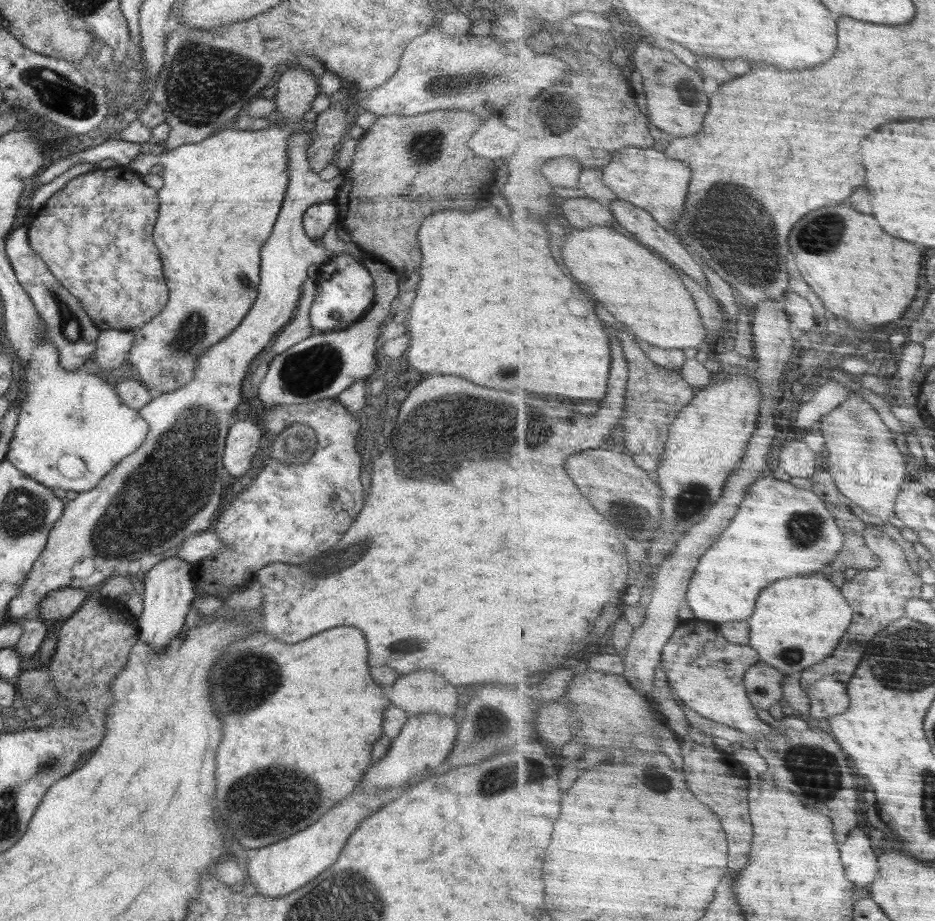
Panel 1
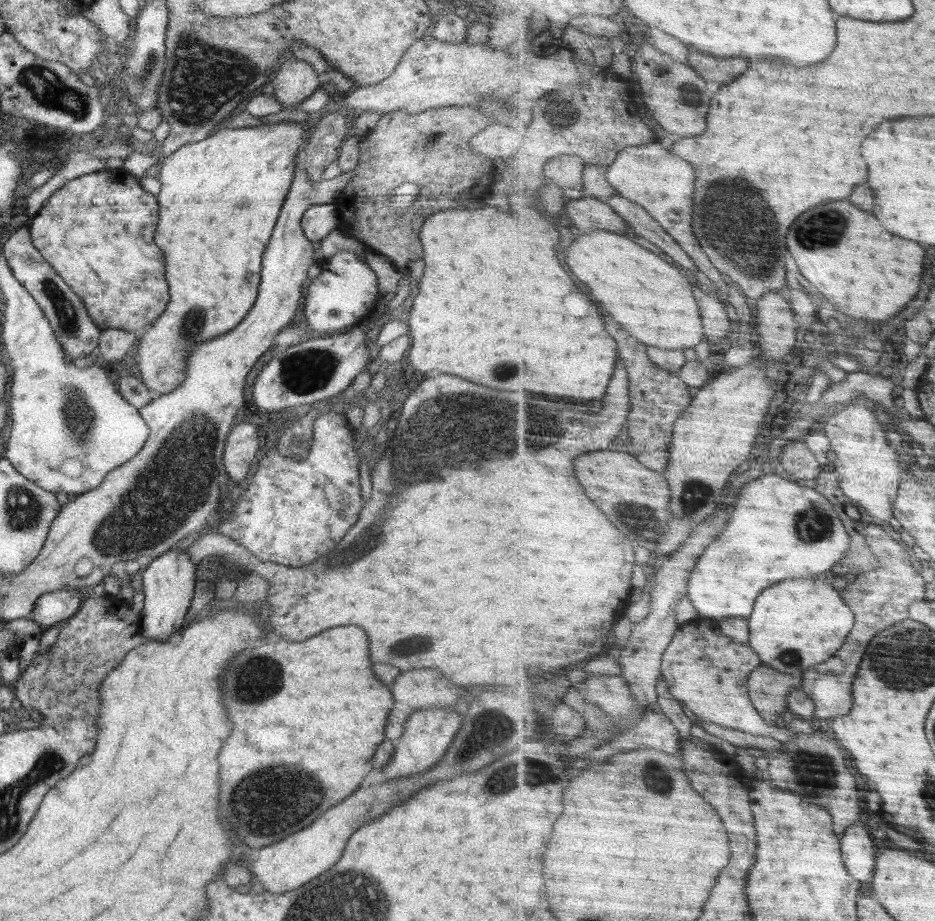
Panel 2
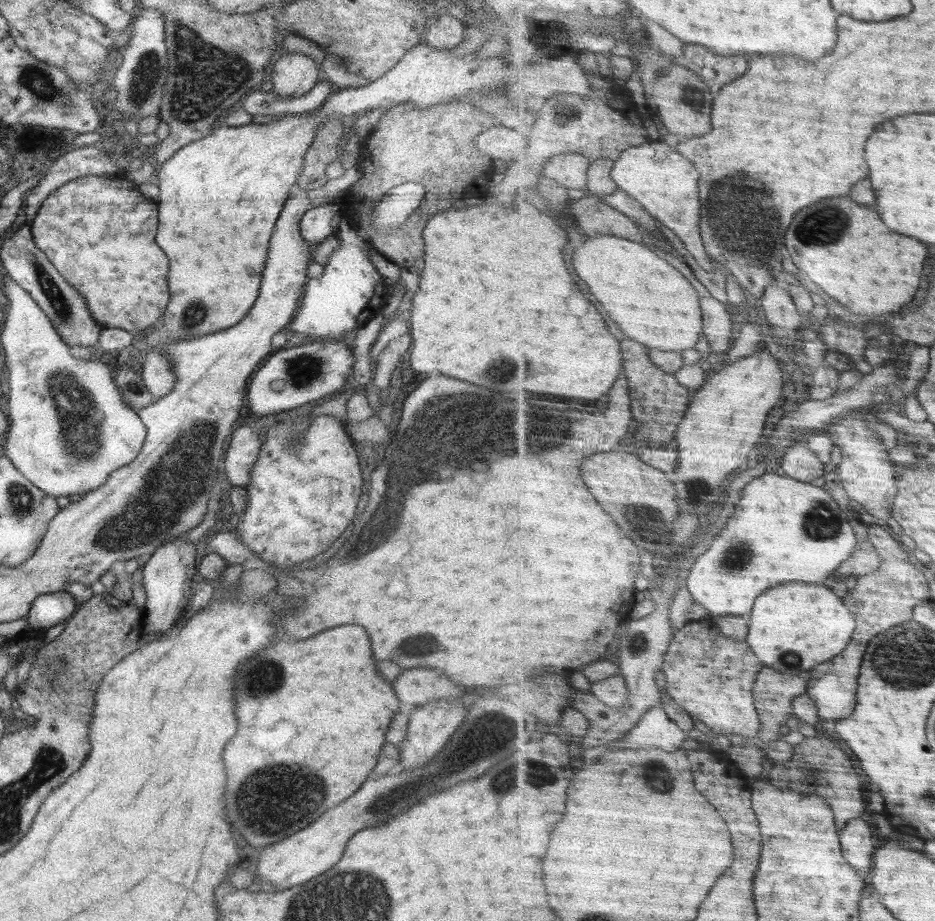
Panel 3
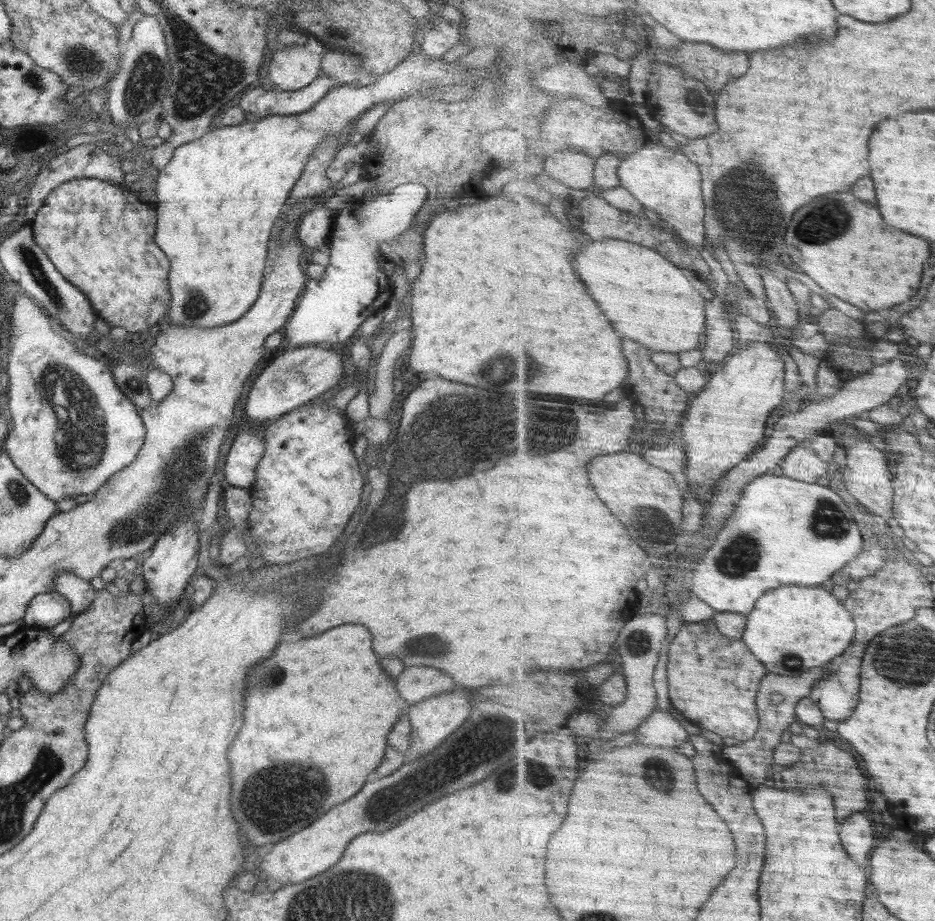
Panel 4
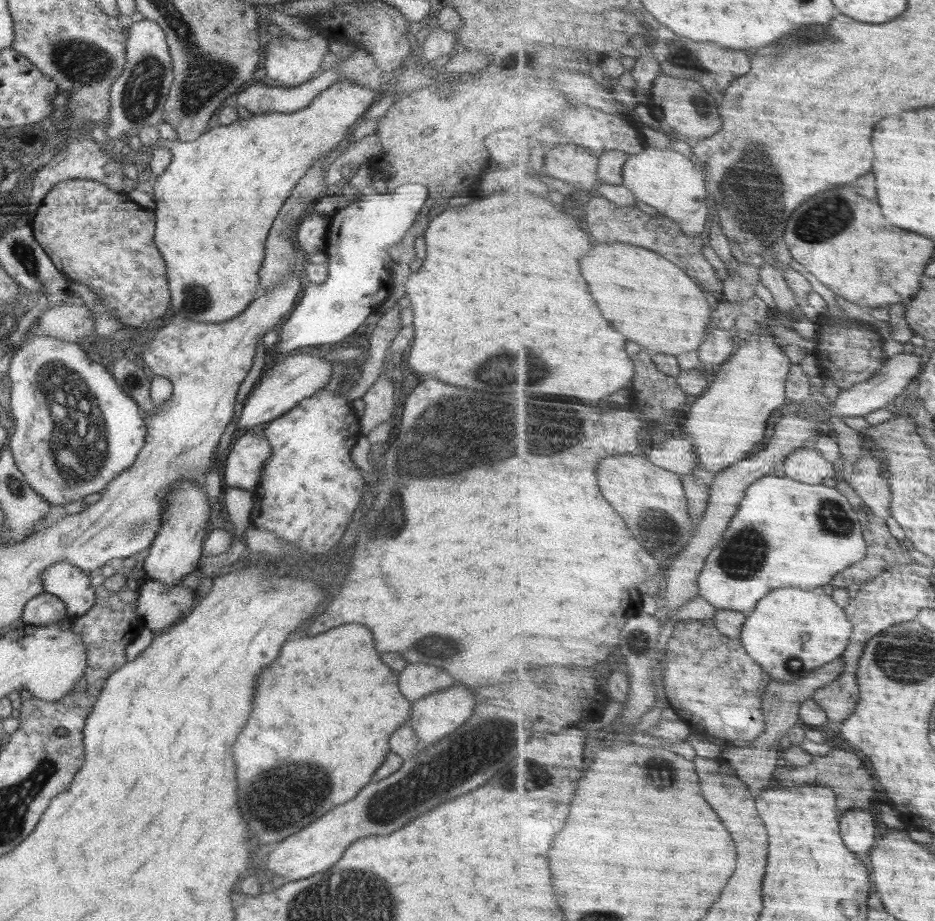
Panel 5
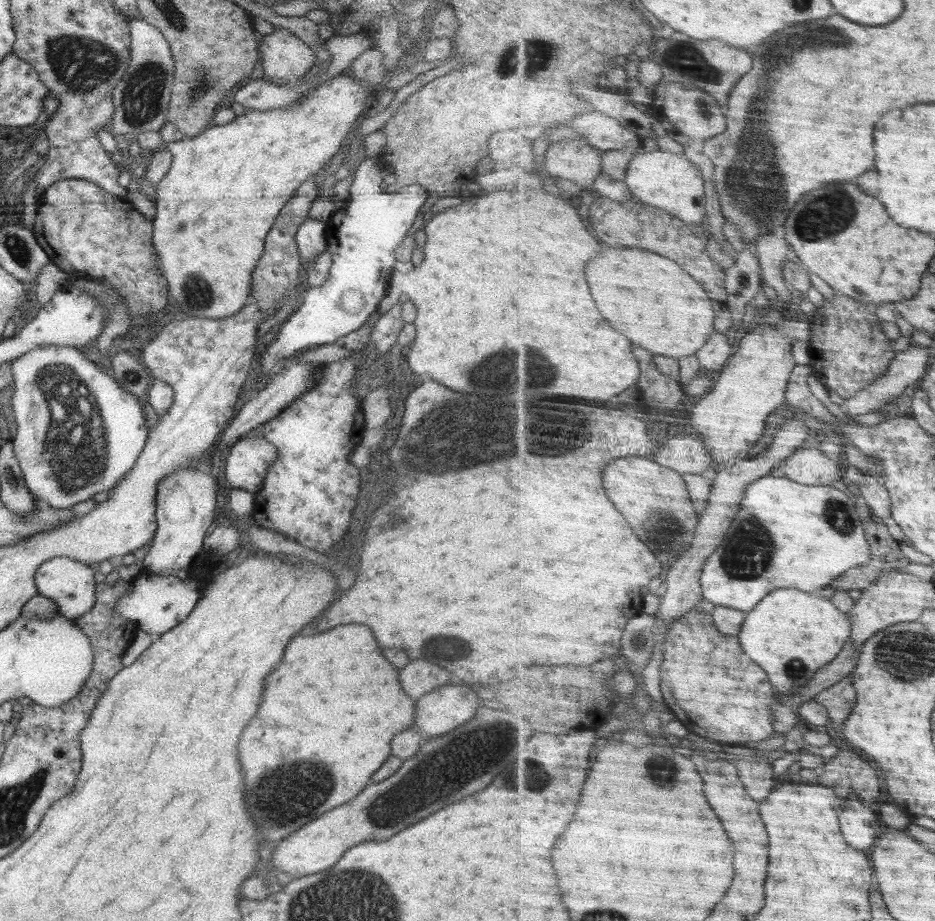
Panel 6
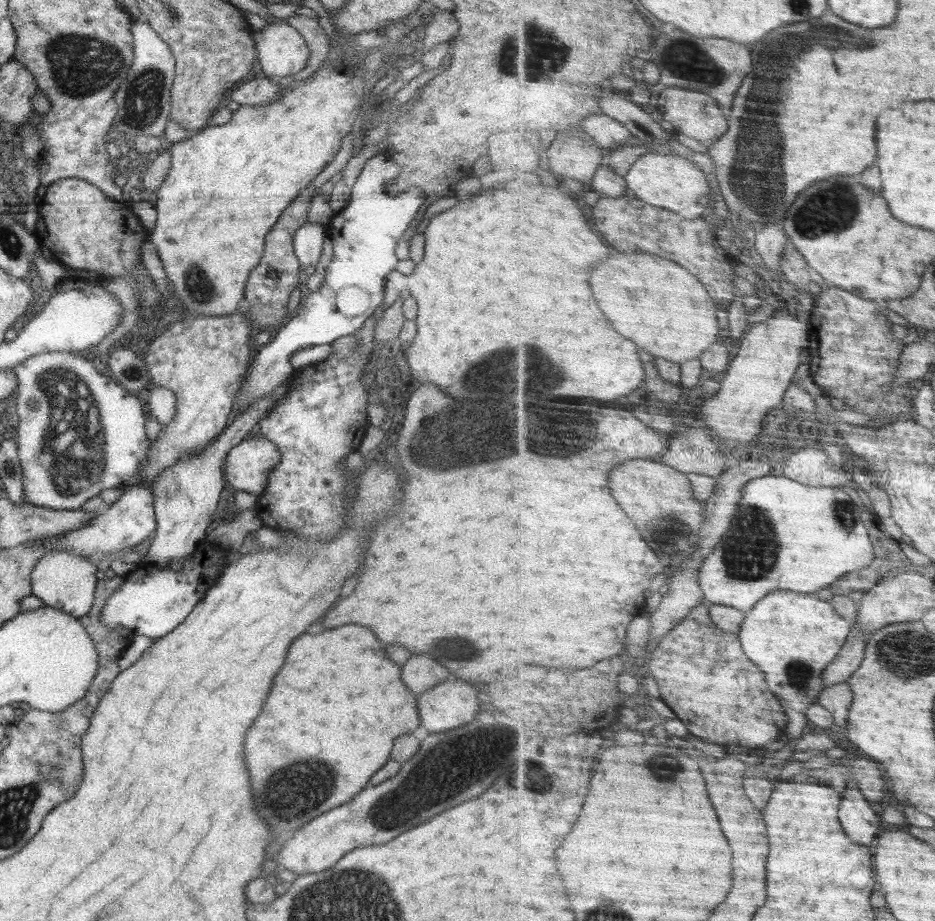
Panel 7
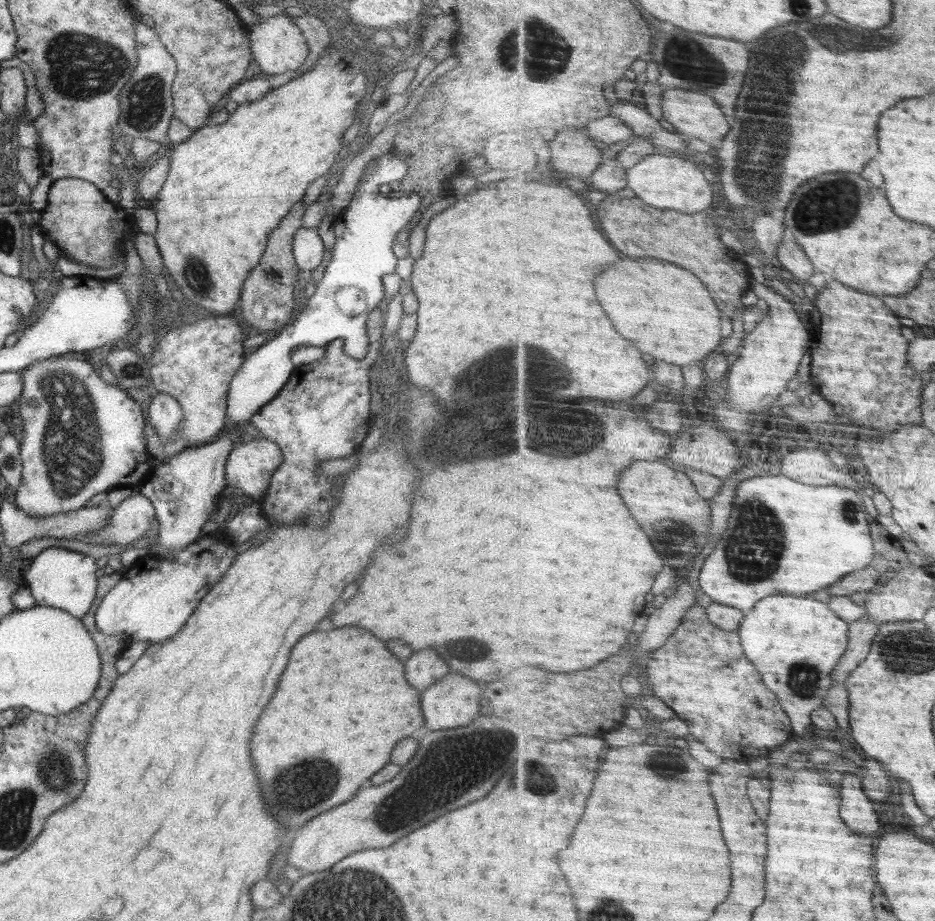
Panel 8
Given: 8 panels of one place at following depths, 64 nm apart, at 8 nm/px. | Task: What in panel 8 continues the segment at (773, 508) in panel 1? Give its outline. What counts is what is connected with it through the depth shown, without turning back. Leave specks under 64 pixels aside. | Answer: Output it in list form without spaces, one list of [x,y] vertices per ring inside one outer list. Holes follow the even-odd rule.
[[[784,474],[745,480],[738,490],[737,508],[729,520],[728,532],[714,556],[706,559],[699,578],[703,592],[716,603],[739,608],[748,614],[762,598],[818,592],[856,570],[864,570],[877,557],[873,530],[868,522],[870,515],[862,499],[864,490],[842,488],[842,485],[812,488]]]

